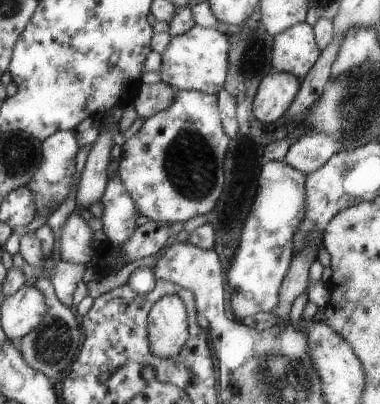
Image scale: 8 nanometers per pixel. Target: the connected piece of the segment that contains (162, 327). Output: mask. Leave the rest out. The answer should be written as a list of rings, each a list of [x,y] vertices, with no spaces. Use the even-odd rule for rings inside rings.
[[[166,294],[148,314],[148,342],[152,354],[174,358],[189,337],[187,308],[176,294]]]

